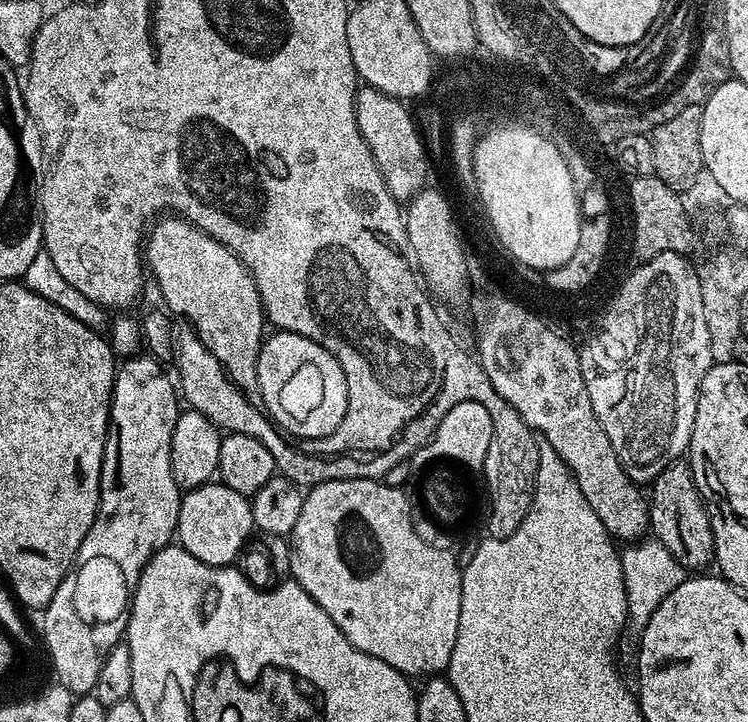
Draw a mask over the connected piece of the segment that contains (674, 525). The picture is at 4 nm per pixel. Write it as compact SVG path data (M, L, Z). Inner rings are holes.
M687 459L675 460L662 474L651 481L652 496L648 500L648 527L651 535L674 554L676 561L686 570L704 570L713 563L716 555L712 519L708 516L708 506L700 497L694 482L692 467Z

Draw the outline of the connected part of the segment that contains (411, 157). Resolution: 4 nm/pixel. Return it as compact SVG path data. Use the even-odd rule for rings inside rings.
M364 86L356 94L358 130L362 134L366 146L370 146L378 170L381 174L386 174L384 181L390 194L392 196L398 194L398 202L412 200L429 183L428 149L424 147L424 139L420 137L416 117L411 111L408 113L408 108L407 103L395 100L393 96L387 96L376 88ZM404 138L412 138L412 146L408 146L408 150L392 152L394 148L398 148L398 146L394 146L394 140L400 140L400 148L402 148Z

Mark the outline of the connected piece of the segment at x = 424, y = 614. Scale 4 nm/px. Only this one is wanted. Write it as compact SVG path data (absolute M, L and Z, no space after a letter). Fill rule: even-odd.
M376 478L331 480L307 489L302 514L298 514L290 537L290 576L334 618L334 626L362 654L382 658L386 666L394 666L409 678L435 677L447 669L450 654L454 654L454 638L458 638L462 568L455 551L435 548L416 533L407 494L380 483L384 482Z

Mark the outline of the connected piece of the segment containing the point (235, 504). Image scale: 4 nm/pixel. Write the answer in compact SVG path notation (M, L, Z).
M209 482L200 488L189 488L180 497L175 539L194 558L223 568L231 565L253 535L252 506L249 497L230 490L230 486Z

